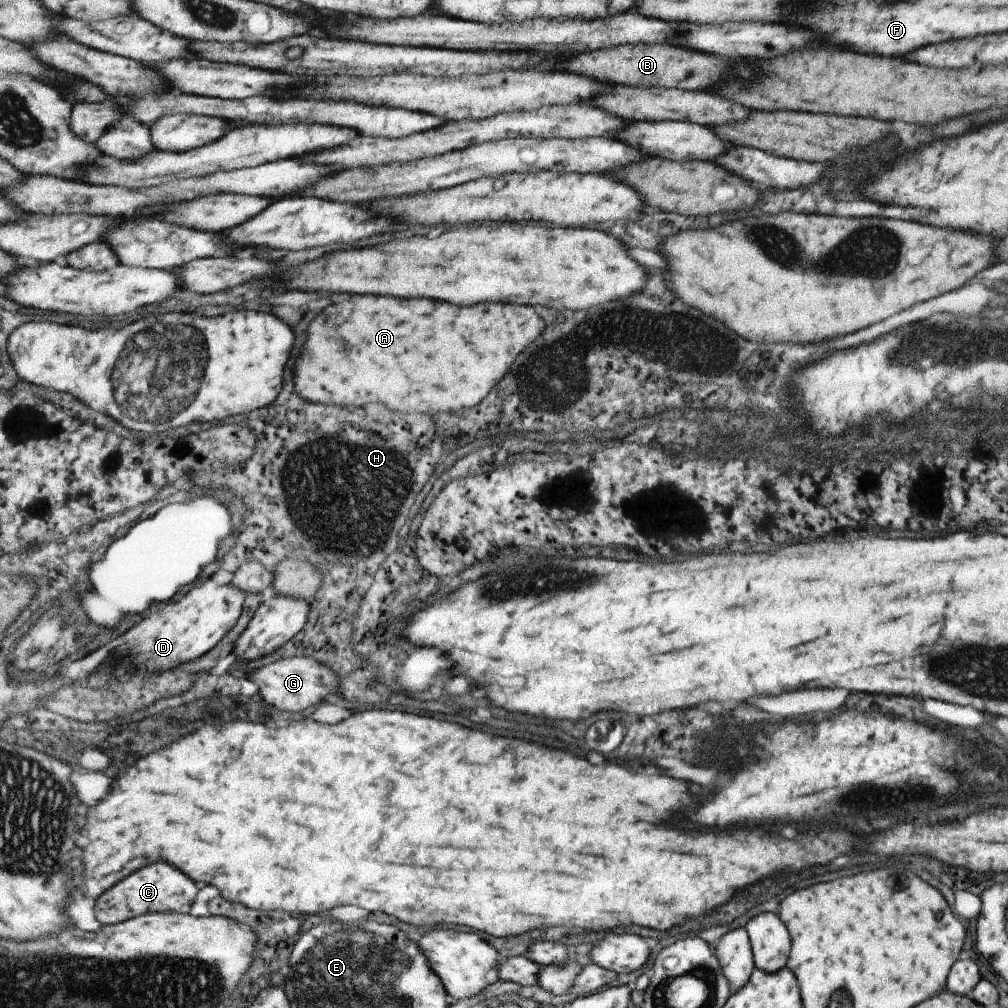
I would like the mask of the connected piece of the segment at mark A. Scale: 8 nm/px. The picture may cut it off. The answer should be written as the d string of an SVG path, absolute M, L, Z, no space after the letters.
M351 296L341 304L333 304L321 312L311 324L309 338L305 342L305 360L303 356L295 363L297 378L295 378L295 392L311 402L323 404L339 404L339 406L365 406L373 402L381 402L399 412L417 412L417 414L439 414L449 410L461 410L473 404L479 404L493 388L495 382L501 382L503 376L509 372L511 364L517 360L519 352L523 352L545 328L545 320L529 306L513 306L513 304L477 304L477 306L455 306L439 300L407 300L407 298L393 298L393 296Z

